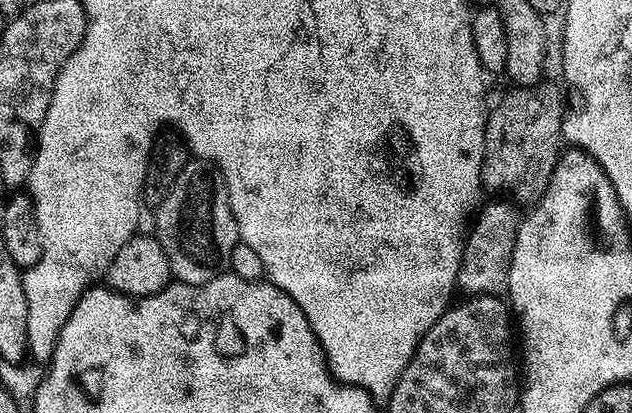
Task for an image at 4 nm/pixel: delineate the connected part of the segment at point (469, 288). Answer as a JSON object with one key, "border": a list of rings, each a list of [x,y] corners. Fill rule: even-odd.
{"border":[[[493,199],[490,205],[484,205],[468,230],[457,272],[457,289],[465,295],[501,295],[509,287],[515,239],[523,217],[517,214],[518,206],[509,199]]]}

